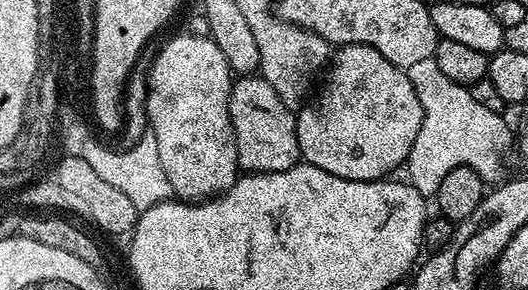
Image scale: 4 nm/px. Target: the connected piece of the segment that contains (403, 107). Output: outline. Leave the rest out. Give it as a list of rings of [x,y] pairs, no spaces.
[[[348,44],[333,51],[325,74],[326,83],[322,91],[318,95],[315,93],[296,114],[301,161],[324,172],[332,172],[332,176],[340,176],[344,180],[377,182],[393,175],[390,173],[397,166],[399,169],[412,152],[416,132],[420,132],[422,123],[420,96],[416,96],[416,88],[412,88],[412,80],[408,80],[405,69],[392,64],[392,60],[384,60],[384,56],[371,46]]]

